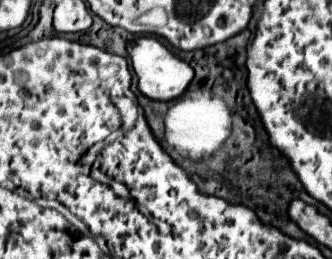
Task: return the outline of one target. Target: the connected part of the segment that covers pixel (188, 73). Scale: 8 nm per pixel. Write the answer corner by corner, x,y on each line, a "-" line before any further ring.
141,36
141,38
135,38
133,42
129,42
125,48
131,58
133,70
139,78
139,90
151,100
175,100
185,92
185,88
193,80
193,68
187,62
183,62
181,58
177,58
169,48
165,48
155,38

